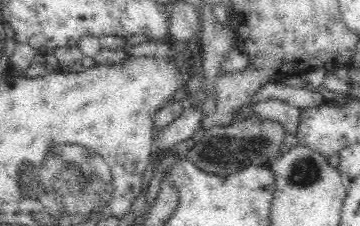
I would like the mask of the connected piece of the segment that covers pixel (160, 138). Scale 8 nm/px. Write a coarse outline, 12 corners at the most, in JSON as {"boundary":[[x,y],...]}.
{"boundary":[[187,103],[179,119],[154,128],[155,149],[169,150],[199,131],[202,107]]}

